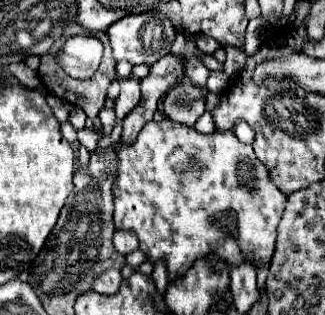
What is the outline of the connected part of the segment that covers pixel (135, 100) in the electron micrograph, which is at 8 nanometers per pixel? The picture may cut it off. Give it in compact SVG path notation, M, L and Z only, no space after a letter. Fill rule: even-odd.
M132 77L121 80L121 94L119 94L119 98L115 100L115 114L117 114L117 118L125 118L125 116L135 108L135 104L139 104L140 99L140 80ZM131 84L135 86L133 90L129 88Z

